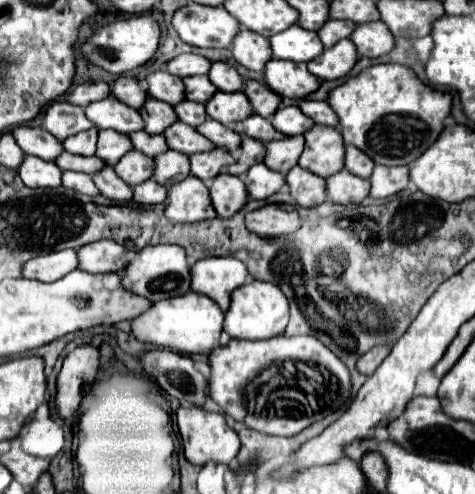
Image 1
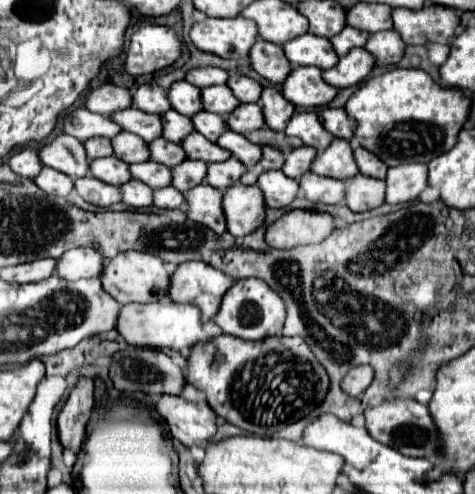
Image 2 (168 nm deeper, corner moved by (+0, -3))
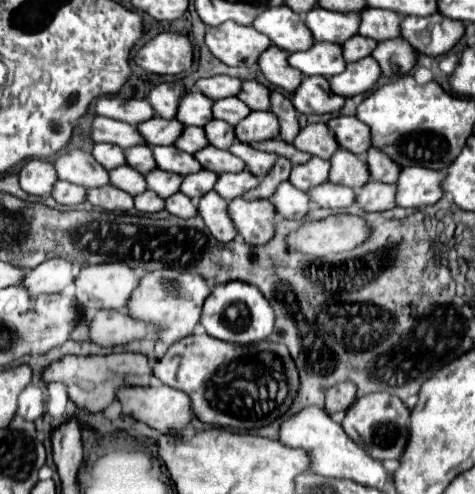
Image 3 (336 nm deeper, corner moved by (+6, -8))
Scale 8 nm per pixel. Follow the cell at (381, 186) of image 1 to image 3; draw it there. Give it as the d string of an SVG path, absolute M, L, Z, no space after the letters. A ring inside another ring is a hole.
M424 166L402 168L396 180L396 204L402 208L420 208L438 202L442 198L440 176L444 176L442 170Z

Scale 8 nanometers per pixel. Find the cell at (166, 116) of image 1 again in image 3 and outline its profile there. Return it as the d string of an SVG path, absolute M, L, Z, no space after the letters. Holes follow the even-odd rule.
M184 126L182 134L176 138L174 142L176 148L188 152L188 154L196 154L200 148L208 146L208 140L204 140L204 130L198 126Z

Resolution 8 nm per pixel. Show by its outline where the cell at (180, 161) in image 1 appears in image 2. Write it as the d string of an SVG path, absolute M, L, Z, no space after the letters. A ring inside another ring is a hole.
M184 161L182 165L174 167L174 171L172 171L172 177L174 177L172 185L178 191L186 193L190 187L196 187L196 185L200 185L204 181L206 167L208 165L204 161Z

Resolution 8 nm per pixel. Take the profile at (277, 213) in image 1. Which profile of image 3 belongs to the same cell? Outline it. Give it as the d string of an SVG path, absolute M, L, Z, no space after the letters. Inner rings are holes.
M334 214L322 220L304 222L286 236L288 250L310 256L328 256L356 248L368 238L368 226L360 216Z

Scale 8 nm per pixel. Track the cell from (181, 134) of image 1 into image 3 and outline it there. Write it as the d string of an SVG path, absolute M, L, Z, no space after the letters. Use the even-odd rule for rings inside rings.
M206 146L206 148L198 150L194 154L194 158L202 164L202 168L212 170L216 174L244 170L244 162L238 156L230 154L228 150L218 150L218 148L212 148L212 146Z

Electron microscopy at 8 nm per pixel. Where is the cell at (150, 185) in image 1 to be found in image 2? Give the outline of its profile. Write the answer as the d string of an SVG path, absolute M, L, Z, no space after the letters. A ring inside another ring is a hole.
M164 187L154 191L154 205L160 209L180 209L184 207L184 195L174 187Z

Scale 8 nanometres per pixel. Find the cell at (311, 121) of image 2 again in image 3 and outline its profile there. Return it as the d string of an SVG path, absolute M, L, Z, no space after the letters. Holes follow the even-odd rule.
M308 124L306 128L300 128L300 132L292 144L298 150L304 150L304 152L324 158L324 160L328 160L332 156L332 152L338 148L336 138L332 136L332 132L328 132L328 128L324 124Z

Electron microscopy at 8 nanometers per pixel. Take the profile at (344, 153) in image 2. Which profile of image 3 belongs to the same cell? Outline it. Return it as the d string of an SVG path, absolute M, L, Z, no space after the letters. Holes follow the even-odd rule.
M338 148L330 158L330 182L348 186L352 190L360 190L368 180L368 166L362 156L356 156L344 148Z

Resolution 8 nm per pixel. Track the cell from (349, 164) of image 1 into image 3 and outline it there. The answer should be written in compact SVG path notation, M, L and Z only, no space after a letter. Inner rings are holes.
M368 148L366 164L370 178L384 184L394 184L396 176L400 174L400 166L392 164L392 160L388 160L388 156L384 156L382 152L376 152L376 148Z

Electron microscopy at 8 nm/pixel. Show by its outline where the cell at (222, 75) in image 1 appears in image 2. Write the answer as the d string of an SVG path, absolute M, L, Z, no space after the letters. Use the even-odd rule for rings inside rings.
M232 73L228 87L232 89L232 93L242 101L242 103L256 103L258 95L262 95L262 85L246 75L238 75Z

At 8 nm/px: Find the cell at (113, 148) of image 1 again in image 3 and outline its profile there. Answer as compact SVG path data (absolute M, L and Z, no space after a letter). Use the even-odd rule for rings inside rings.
M136 144L136 146L126 148L124 158L126 158L126 164L138 170L140 174L156 168L156 162L152 160L152 148L148 144Z

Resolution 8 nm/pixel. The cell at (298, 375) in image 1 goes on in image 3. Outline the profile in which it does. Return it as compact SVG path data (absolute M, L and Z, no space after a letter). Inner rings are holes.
M208 334L188 336L168 348L164 358L154 366L154 372L160 382L190 396L192 410L204 424L218 428L234 428L238 432L248 432L248 428L262 428L282 418L290 410L300 390L300 374L290 356L288 346L270 340L242 346L212 338Z

